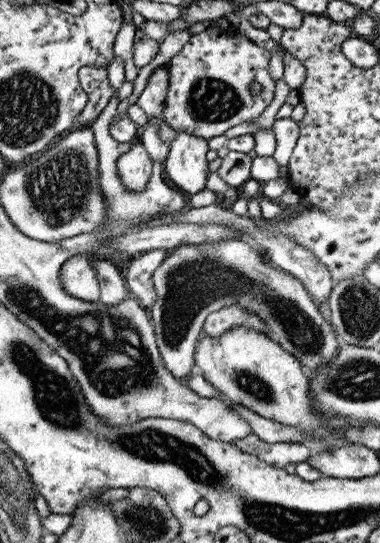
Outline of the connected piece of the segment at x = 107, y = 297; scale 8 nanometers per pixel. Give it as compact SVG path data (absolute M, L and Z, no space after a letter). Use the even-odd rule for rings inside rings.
M94 258L91 265L99 286L99 302L106 307L112 307L119 305L123 299L129 297L125 285L123 285L123 278L119 276L112 262Z

